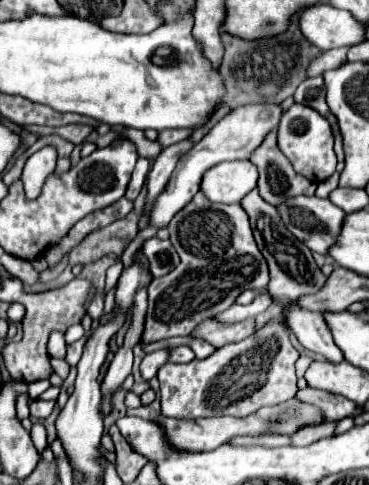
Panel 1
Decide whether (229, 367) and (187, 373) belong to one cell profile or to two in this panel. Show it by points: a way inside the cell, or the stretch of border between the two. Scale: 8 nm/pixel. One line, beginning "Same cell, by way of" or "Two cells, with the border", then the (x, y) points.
Same cell, by way of (228, 373), (200, 386)

